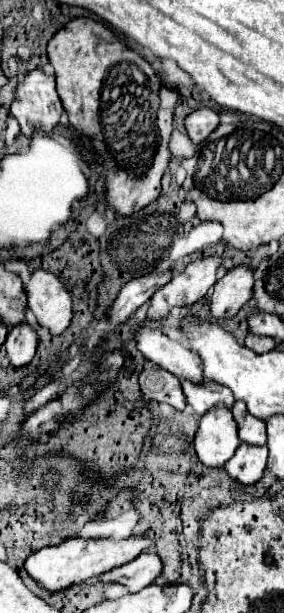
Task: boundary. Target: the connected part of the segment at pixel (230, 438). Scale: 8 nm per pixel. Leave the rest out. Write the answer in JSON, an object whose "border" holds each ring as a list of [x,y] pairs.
{"border":[[[217,405],[217,409],[209,409],[209,413],[201,417],[195,433],[195,451],[201,463],[223,467],[233,457],[239,443],[237,423],[233,421],[231,409]]]}

